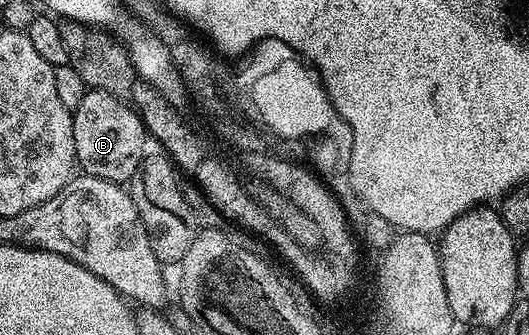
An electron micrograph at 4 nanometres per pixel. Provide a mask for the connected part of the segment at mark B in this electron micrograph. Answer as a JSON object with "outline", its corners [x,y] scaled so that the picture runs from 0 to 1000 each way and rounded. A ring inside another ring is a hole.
{"outline":[[[163,269],[149,325],[138,331],[138,406],[151,507],[163,522],[178,522],[212,546],[242,549],[251,519],[265,504],[267,481],[278,460],[278,442],[274,442],[278,394],[272,361],[238,299],[221,296],[206,275]]]}

